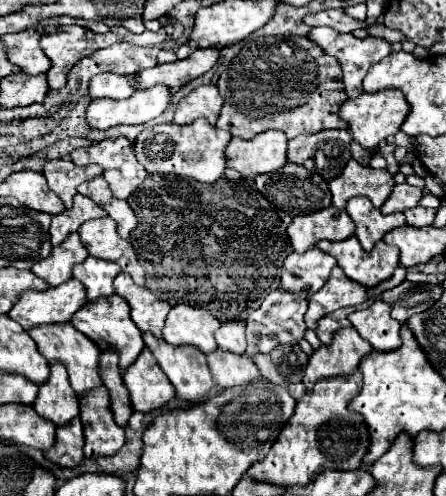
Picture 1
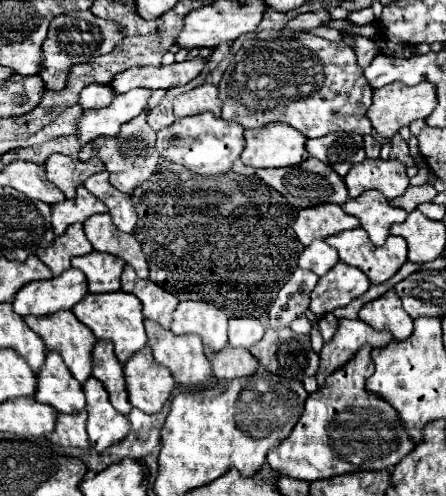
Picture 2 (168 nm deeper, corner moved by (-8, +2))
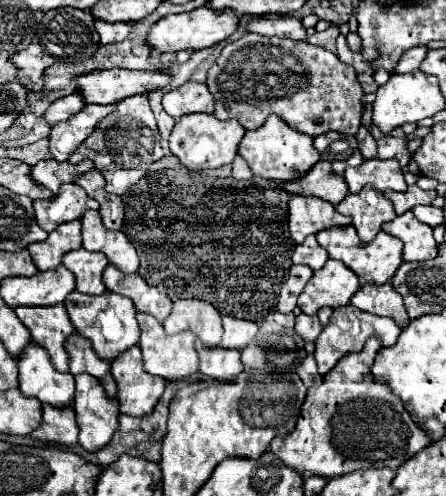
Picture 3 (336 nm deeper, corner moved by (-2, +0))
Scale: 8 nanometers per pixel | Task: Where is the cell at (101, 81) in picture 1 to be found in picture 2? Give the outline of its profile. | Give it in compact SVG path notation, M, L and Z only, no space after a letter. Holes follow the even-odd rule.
M90 84L80 92L80 106L82 108L102 108L112 102L116 92L110 88L110 84Z

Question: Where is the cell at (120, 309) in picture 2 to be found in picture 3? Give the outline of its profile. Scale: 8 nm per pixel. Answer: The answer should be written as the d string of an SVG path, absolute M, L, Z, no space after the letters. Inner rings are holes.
M70 292L64 300L64 306L68 310L68 316L80 336L90 340L92 350L104 358L114 360L118 354L126 352L130 346L134 346L140 338L140 330L136 324L136 310L130 298L116 294L116 292L104 292L102 296L86 296L82 292Z

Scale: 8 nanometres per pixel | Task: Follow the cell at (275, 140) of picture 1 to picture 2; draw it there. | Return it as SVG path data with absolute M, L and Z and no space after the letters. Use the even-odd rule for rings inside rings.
M268 124L260 130L246 130L244 132L246 148L242 152L242 162L252 168L280 168L280 166L294 166L308 158L304 142L308 140L302 132L286 124Z

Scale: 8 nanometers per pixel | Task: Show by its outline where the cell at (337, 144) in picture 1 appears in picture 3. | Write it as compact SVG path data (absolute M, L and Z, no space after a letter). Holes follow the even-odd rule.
M322 134L314 140L316 150L320 152L322 160L330 162L336 174L344 174L348 166L360 166L362 164L362 154L358 150L358 140L356 136L348 134Z

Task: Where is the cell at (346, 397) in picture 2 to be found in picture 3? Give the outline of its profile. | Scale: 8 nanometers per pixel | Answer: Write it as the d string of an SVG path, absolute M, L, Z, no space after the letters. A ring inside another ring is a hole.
M362 352L346 354L320 386L308 388L298 424L292 434L272 440L272 452L300 474L318 474L336 478L362 468L398 470L406 460L430 444L430 438L412 420L404 402L390 386L374 380L368 368L362 368Z

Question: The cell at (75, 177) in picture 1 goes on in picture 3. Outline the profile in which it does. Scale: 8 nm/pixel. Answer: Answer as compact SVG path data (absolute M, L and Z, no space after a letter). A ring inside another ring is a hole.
M42 160L36 166L32 166L32 180L48 190L52 190L52 194L58 194L58 188L64 182L74 182L80 174L92 170L94 164L90 160L82 160L78 164L70 164L70 162L54 162L54 160Z

